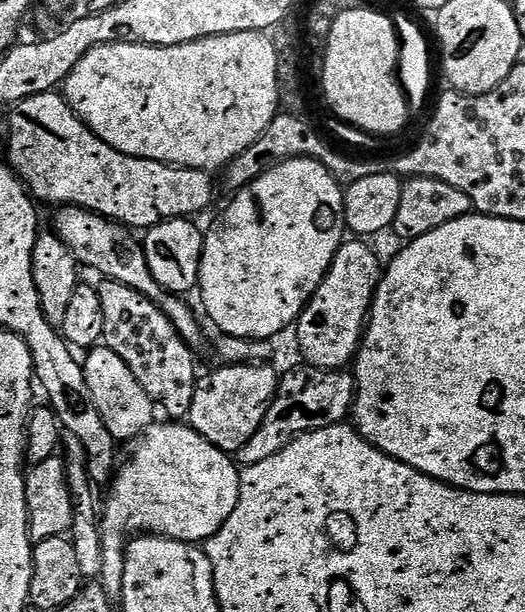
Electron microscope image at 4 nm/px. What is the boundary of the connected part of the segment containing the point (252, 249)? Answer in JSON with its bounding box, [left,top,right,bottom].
[197,157,347,341]

